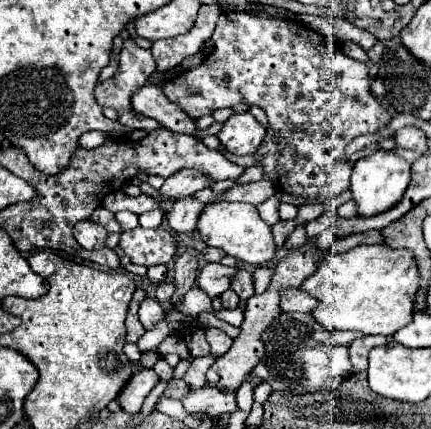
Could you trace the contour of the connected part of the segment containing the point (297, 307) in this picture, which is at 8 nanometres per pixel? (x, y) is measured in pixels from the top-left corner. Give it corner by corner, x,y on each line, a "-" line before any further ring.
299,288
285,290
285,294
281,294
281,310
283,312
309,312
315,306
317,306
315,298
301,292

